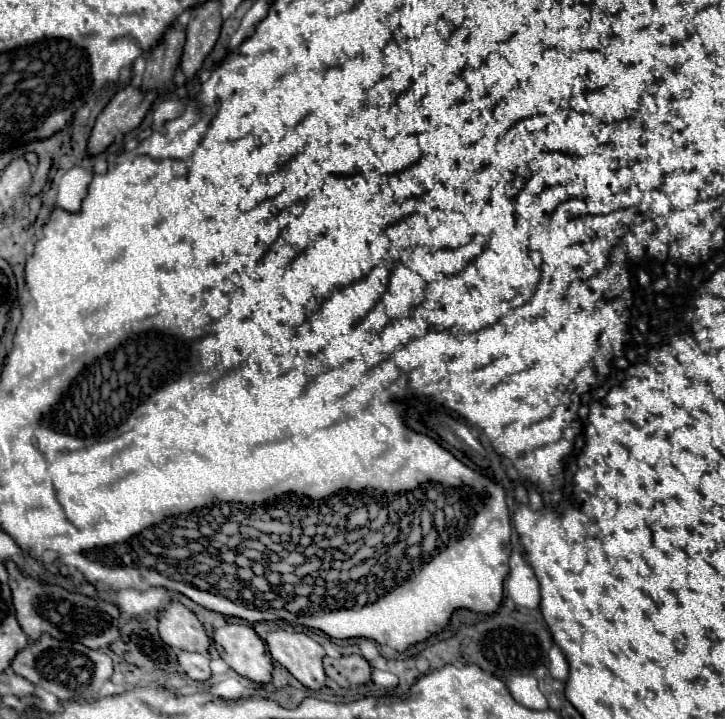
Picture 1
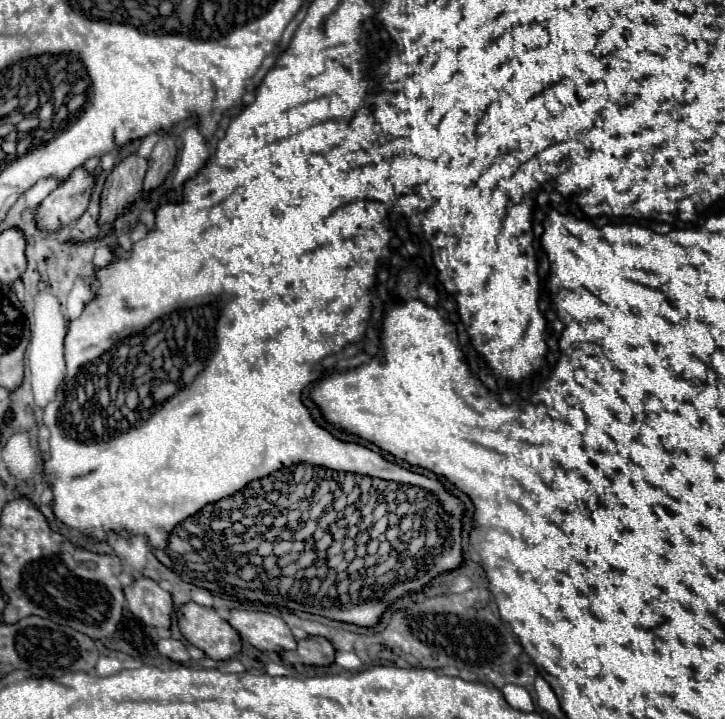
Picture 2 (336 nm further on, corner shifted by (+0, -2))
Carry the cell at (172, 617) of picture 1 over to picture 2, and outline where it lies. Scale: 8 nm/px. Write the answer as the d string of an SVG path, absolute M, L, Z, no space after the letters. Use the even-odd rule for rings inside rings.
M142 577L124 589L130 611L150 627L170 629L172 625L172 595L164 591L156 581Z

